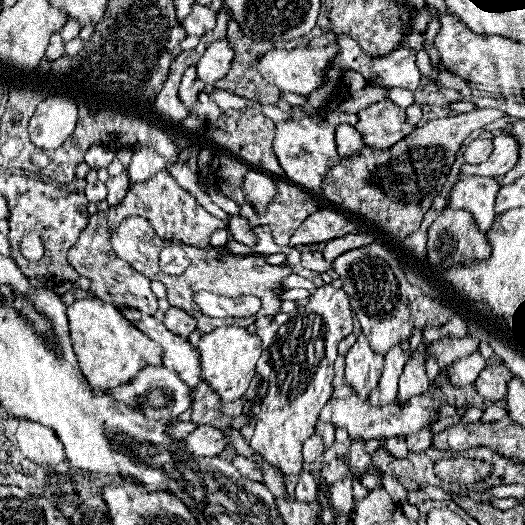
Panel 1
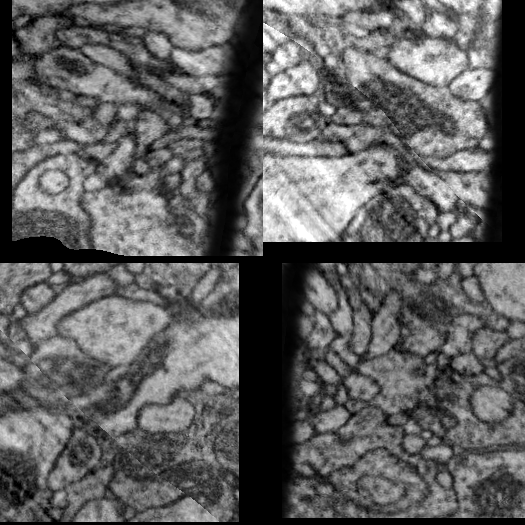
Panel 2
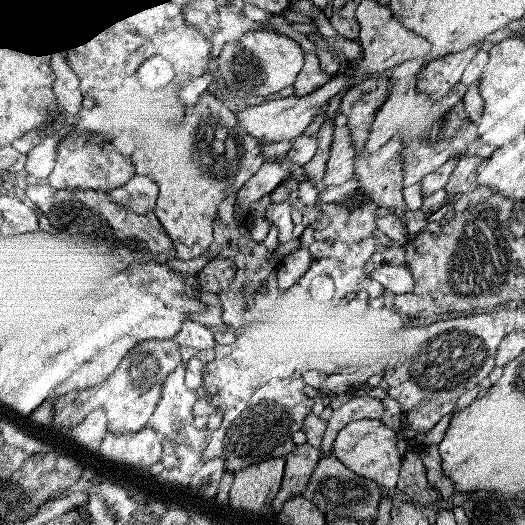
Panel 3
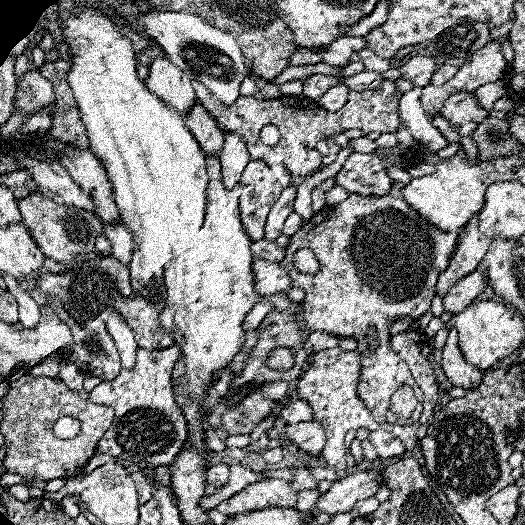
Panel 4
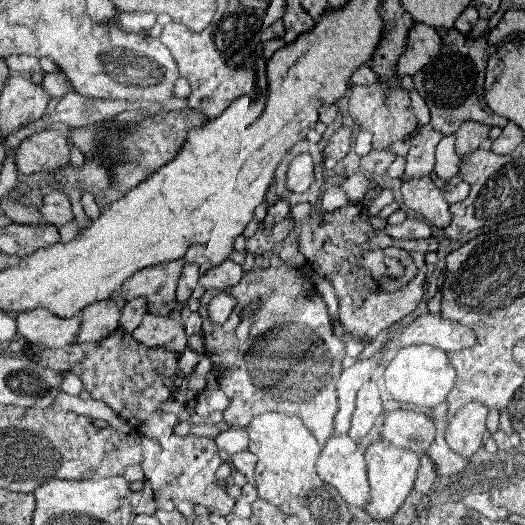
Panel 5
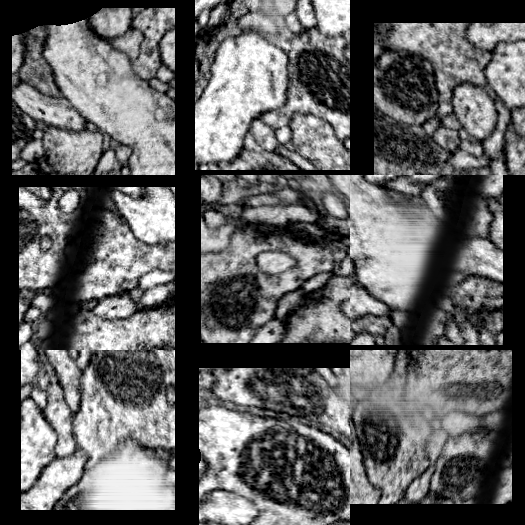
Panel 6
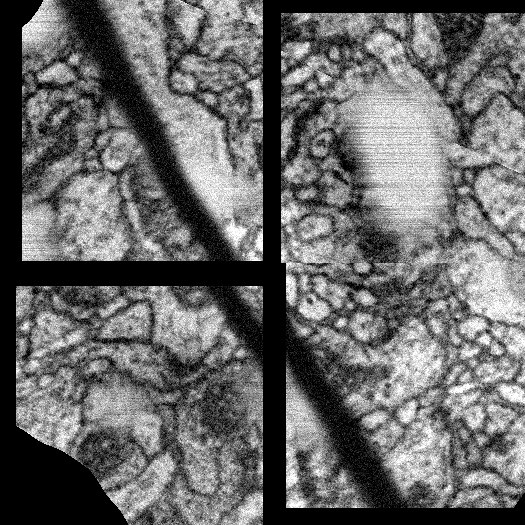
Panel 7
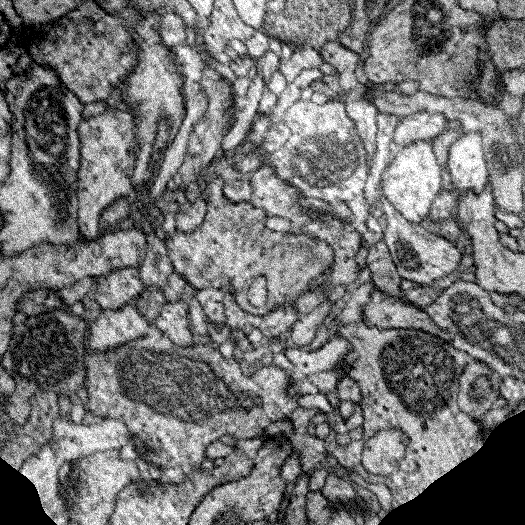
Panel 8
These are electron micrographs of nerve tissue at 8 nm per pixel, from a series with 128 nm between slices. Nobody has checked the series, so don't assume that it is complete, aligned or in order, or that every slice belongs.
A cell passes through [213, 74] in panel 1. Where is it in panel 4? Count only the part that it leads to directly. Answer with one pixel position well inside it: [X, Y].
[215, 475]

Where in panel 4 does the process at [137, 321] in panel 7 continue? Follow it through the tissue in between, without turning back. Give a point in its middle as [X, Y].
[56, 230]

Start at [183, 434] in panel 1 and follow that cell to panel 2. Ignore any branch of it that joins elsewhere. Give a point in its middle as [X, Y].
[5, 375]

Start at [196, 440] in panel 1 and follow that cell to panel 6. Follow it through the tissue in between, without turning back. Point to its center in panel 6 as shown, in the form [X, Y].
[61, 474]

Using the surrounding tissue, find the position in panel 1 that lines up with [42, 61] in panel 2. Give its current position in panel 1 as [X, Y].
[466, 398]

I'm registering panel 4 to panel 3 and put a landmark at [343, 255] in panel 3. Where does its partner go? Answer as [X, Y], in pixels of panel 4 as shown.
[329, 435]

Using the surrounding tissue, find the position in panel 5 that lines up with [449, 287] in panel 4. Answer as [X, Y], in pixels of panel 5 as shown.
[350, 384]

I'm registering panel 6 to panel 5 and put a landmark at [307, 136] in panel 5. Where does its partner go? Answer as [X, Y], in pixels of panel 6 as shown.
[136, 170]

